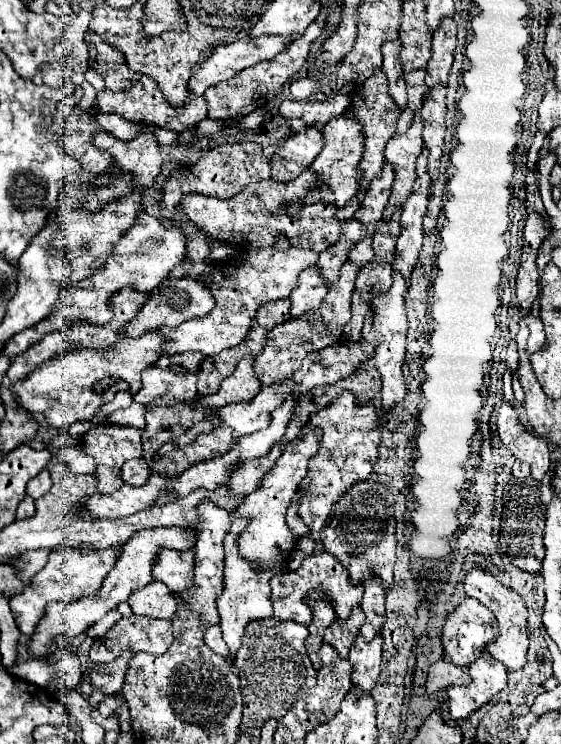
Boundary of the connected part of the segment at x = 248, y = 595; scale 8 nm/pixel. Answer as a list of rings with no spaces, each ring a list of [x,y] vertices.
[[[234,520],[232,522],[232,528],[230,532],[226,534],[224,538],[224,550],[226,550],[226,566],[224,566],[224,592],[222,596],[218,598],[218,614],[220,614],[220,628],[222,628],[222,634],[224,634],[224,642],[228,644],[228,650],[230,650],[230,656],[228,660],[234,662],[236,658],[236,652],[238,648],[242,646],[242,638],[244,638],[244,632],[246,632],[246,626],[252,622],[252,620],[260,620],[260,618],[268,618],[272,616],[272,604],[270,604],[270,584],[268,580],[274,576],[274,574],[282,574],[286,572],[286,568],[278,568],[274,572],[266,570],[262,574],[256,574],[254,568],[250,566],[248,560],[244,560],[240,554],[238,554],[238,546],[236,546],[236,540],[238,540],[238,534],[244,530],[246,526],[246,520]]]

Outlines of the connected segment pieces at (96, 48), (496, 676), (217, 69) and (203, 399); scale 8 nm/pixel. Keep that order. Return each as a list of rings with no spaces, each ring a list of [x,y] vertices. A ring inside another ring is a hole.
[[[86,32],[86,46],[90,52],[90,68],[102,74],[108,90],[130,90],[132,82],[142,74],[136,74],[124,62],[124,54],[116,50],[116,46],[104,42],[98,34]]]
[[[484,652],[484,656],[470,664],[472,682],[468,686],[448,688],[452,720],[468,718],[468,714],[472,714],[476,708],[490,702],[496,692],[506,688],[506,676],[506,666],[498,664],[490,652]]]
[[[246,36],[246,38],[242,38],[242,40],[236,40],[236,42],[230,42],[230,44],[222,44],[222,46],[218,46],[218,48],[212,52],[212,56],[210,56],[208,60],[204,60],[202,66],[194,72],[194,76],[192,76],[190,82],[188,82],[188,88],[190,88],[190,92],[202,96],[206,88],[210,88],[210,86],[214,86],[214,84],[218,84],[218,82],[222,82],[222,80],[230,80],[236,72],[240,72],[240,70],[244,70],[244,68],[250,68],[250,66],[254,66],[254,64],[258,64],[258,62],[262,62],[262,60],[274,58],[274,56],[280,54],[286,46],[288,46],[288,38],[282,38],[282,36],[262,36],[262,38],[258,38],[258,40],[252,40],[252,38]]]
[[[254,358],[240,360],[236,370],[220,384],[220,390],[216,394],[200,396],[200,398],[194,398],[192,402],[184,402],[184,404],[190,406],[192,410],[200,410],[200,408],[214,410],[214,408],[226,406],[230,402],[246,402],[246,400],[254,398],[260,392],[260,382],[254,376],[252,364],[254,364]]]

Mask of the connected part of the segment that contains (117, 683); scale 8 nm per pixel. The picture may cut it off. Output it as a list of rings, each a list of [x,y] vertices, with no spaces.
[[[124,652],[120,658],[116,658],[110,664],[98,664],[98,666],[94,666],[92,672],[90,672],[92,684],[100,692],[104,692],[104,694],[120,692],[120,688],[124,684],[124,674],[126,674],[130,658],[132,658],[132,652]]]

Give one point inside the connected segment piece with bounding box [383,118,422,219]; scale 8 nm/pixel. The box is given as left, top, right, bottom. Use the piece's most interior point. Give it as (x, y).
(402, 151)

